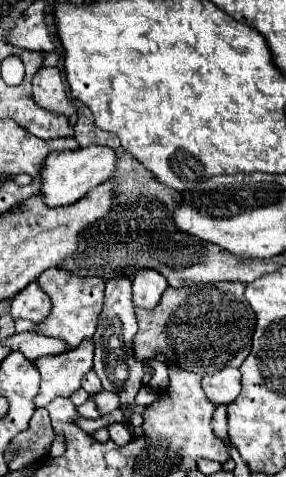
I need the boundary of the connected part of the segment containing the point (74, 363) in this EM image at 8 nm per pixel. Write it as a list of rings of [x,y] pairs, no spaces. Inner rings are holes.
[[[89,338],[73,350],[37,360],[41,390],[35,396],[35,406],[47,406],[55,396],[71,396],[77,388],[81,388],[83,376],[93,370],[93,354],[95,344],[93,338]]]

